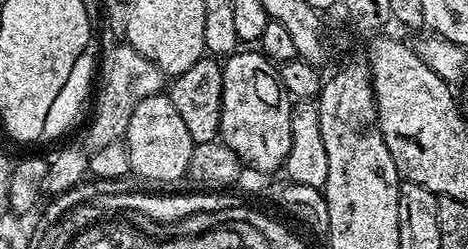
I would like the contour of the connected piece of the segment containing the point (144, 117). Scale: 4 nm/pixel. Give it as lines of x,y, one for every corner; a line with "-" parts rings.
160,93
143,97
131,113
123,138
129,154
129,170
136,178
150,184
173,183
176,179
186,178
190,170
190,155
193,152
193,138
187,133
187,125
179,118
175,105
171,105
168,94

